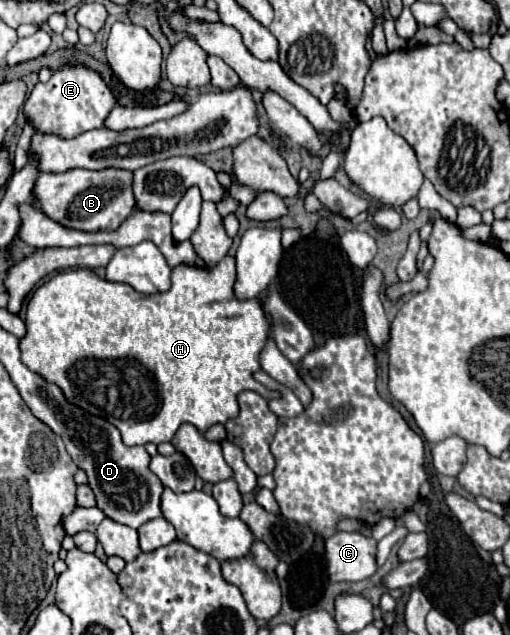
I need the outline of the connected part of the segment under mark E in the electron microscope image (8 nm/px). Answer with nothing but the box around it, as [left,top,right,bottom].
[23,65,117,139]

